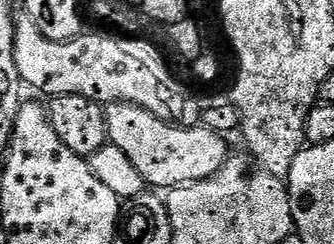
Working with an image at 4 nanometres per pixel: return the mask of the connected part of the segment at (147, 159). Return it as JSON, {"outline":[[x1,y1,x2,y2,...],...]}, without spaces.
{"outline":[[107,103,105,109,109,142,121,149,136,169,140,169,140,177,144,177,151,188,169,189,207,179,222,170,227,161,227,140,212,128,203,125,176,127,160,121,160,117,148,113,148,109,131,103]]}

